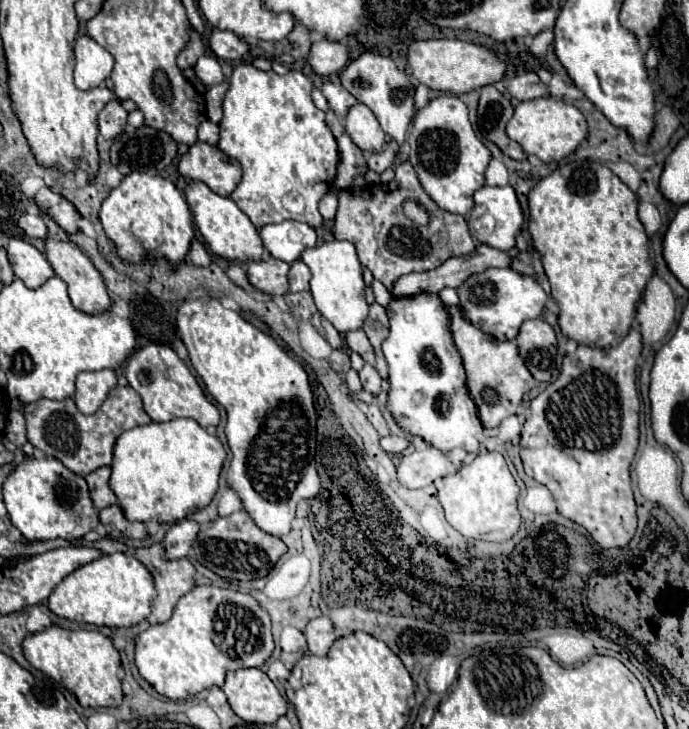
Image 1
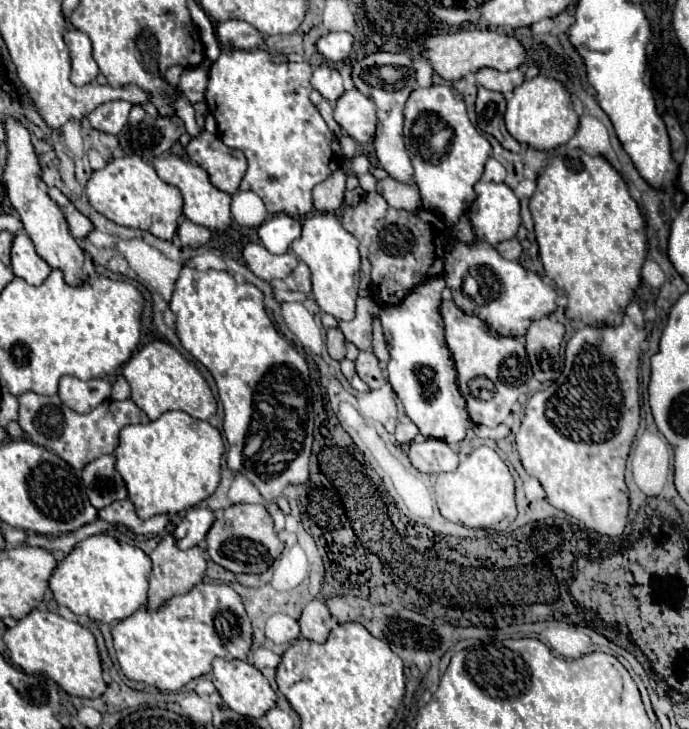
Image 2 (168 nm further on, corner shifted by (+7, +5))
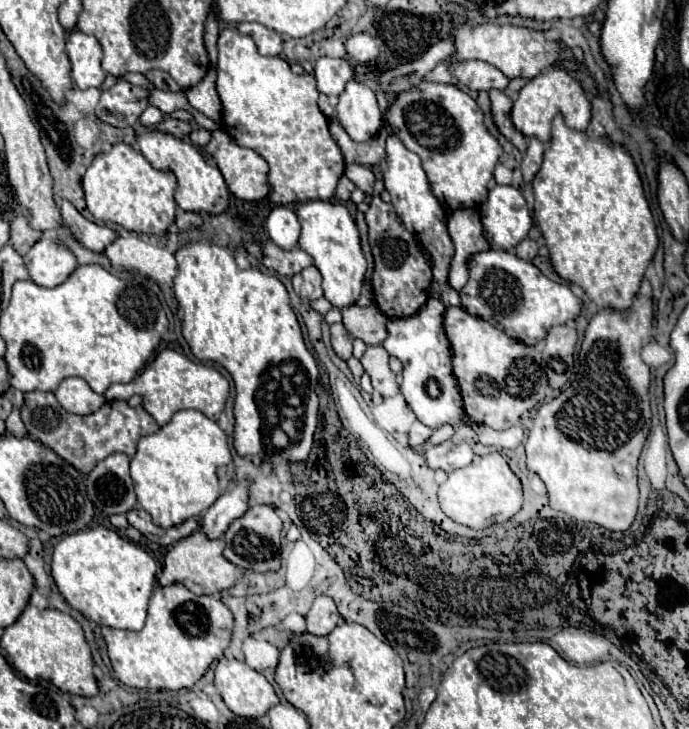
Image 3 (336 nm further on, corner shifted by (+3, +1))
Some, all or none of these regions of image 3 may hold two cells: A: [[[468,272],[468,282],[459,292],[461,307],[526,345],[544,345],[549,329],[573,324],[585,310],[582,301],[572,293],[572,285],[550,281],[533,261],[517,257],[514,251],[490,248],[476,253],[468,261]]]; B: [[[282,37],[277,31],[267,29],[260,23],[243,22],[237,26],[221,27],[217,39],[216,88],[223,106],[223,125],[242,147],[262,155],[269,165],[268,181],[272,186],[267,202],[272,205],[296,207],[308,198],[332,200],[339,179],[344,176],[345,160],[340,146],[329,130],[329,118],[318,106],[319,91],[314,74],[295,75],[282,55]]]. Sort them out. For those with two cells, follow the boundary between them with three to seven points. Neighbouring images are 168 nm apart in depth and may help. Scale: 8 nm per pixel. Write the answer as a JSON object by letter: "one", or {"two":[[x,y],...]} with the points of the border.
{"A":"one","B":{"two":[[237,26],[237,30],[240,33],[247,34],[262,54],[281,55]]}}

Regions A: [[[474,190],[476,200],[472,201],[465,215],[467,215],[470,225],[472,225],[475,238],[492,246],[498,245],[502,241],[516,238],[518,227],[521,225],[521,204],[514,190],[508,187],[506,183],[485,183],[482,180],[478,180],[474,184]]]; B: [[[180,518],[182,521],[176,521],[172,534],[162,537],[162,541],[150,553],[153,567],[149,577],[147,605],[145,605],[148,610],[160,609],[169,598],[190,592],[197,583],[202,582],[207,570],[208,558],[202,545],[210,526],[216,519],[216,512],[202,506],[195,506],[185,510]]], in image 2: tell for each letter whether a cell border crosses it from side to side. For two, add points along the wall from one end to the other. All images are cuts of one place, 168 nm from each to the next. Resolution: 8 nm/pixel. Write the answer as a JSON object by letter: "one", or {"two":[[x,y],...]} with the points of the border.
{"A":"one","B":{"two":[[172,534],[173,541],[180,548],[201,546]]}}

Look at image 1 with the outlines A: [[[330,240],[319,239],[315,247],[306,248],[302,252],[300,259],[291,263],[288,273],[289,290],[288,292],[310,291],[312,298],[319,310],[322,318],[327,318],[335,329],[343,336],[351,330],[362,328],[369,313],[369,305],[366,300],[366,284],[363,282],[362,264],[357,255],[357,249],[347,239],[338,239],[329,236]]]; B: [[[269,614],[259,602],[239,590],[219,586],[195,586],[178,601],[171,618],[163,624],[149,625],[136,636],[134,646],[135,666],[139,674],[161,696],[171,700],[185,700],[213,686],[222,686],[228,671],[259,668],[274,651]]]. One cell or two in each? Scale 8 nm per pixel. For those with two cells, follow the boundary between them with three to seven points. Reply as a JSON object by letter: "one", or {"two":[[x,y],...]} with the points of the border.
{"A":{"two":[[300,258],[311,274],[309,280],[310,290]]},"B":"one"}

